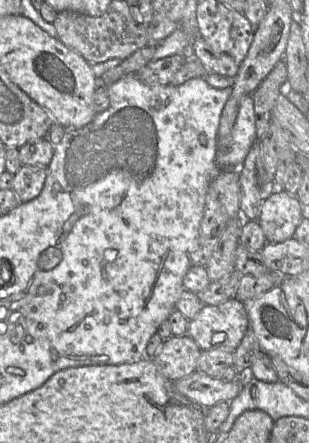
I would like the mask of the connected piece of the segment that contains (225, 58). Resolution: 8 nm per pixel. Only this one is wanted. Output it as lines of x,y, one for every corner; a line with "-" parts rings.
197,35
191,46
192,56
204,66
207,74
218,74
225,77
235,78
239,63
230,56
216,52
205,40

